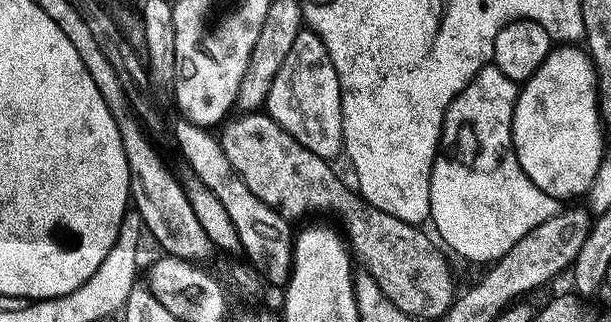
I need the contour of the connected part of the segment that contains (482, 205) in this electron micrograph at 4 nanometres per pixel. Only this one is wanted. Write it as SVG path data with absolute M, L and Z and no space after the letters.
M494 64L484 66L471 83L453 100L443 125L443 140L439 143L439 157L435 160L431 177L431 217L435 222L434 233L441 239L442 245L452 255L460 254L467 262L491 262L498 264L503 257L521 240L525 240L541 224L553 220L561 213L561 202L551 198L521 168L519 157L515 151L513 136L513 120L515 105L519 102L520 87L505 72L501 72Z

